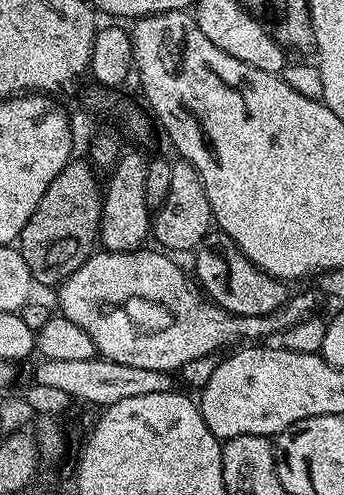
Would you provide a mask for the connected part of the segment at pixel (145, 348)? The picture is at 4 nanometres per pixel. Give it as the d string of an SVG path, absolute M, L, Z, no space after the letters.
M142 247L122 253L95 251L85 260L83 267L79 267L79 271L75 271L67 280L62 281L56 290L57 301L61 304L60 316L71 319L71 323L83 327L83 331L91 335L91 343L95 343L98 354L107 361L123 363L127 367L148 367L151 371L164 373L179 371L184 365L191 363L191 359L212 357L238 343L264 342L266 340L264 337L269 337L272 333L280 335L286 329L298 325L300 321L305 321L318 312L318 294L313 292L314 294L301 293L298 297L290 296L284 307L271 315L236 317L234 313L228 313L226 309L221 309L202 296L195 288L194 282L190 278L190 282L185 278L184 271L172 261L174 258L168 252L149 248Z

